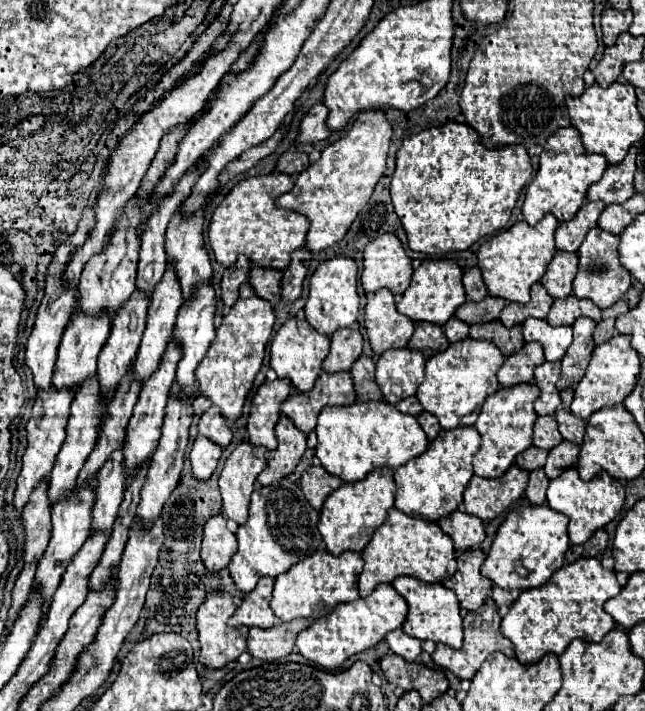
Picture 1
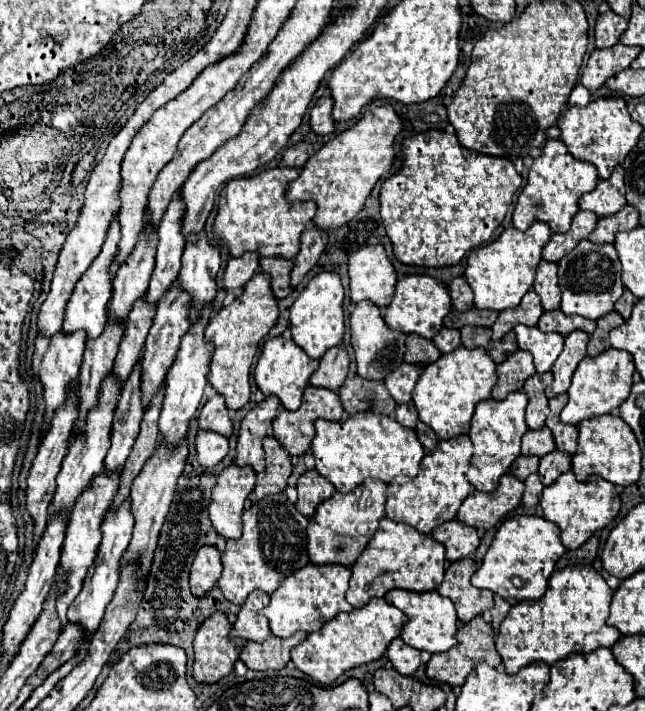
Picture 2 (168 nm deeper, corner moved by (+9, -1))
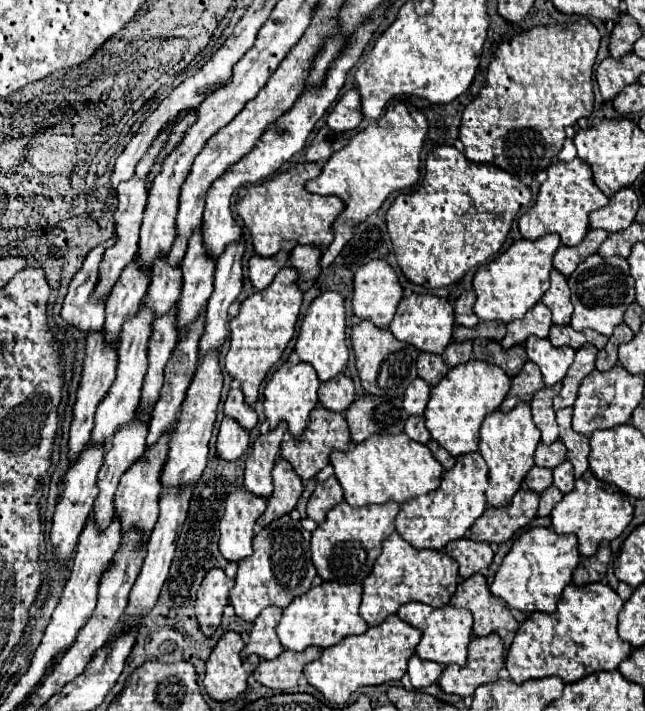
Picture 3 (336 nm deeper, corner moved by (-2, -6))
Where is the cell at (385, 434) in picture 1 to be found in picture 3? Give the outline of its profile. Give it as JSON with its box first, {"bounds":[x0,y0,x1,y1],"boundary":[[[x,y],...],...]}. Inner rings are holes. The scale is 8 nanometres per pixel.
{"bounds":[331,434,443,506],"boundary":[[[373,434],[351,450],[333,450],[331,466],[345,492],[345,502],[351,506],[383,504],[387,500],[403,504],[409,498],[435,490],[443,474],[443,466],[433,458],[431,450],[407,434]]]}

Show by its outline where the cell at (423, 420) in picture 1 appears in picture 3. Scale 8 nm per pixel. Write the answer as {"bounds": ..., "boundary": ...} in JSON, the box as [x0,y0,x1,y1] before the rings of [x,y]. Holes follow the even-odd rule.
{"bounds":[427,440,456,470],"boundary":[[[429,440],[429,442],[427,442],[427,448],[431,450],[445,470],[449,470],[449,468],[452,468],[455,465],[456,459],[452,457],[443,446],[439,446],[439,442]]]}

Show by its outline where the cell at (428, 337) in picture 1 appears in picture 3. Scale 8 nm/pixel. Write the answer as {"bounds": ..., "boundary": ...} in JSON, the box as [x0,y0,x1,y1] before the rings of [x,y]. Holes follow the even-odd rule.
{"bounds":[417,352,447,386],"boundary":[[[419,352],[419,358],[417,358],[417,372],[423,380],[427,380],[431,386],[435,386],[447,372],[447,364],[443,362],[441,356],[437,354],[423,354]]]}

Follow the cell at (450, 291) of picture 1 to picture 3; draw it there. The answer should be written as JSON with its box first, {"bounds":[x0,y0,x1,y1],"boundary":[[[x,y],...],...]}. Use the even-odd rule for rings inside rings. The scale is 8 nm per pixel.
{"bounds":[389,294,455,354],"boundary":[[[411,294],[409,298],[403,298],[397,314],[389,326],[393,336],[397,340],[413,344],[417,350],[423,352],[433,352],[433,354],[443,354],[445,346],[451,342],[451,332],[455,326],[455,316],[453,316],[453,306],[435,294]]]}

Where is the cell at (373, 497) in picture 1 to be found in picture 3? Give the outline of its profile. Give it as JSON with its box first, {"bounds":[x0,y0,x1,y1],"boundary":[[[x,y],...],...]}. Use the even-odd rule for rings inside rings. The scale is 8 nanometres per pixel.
{"bounds":[311,502,399,584],"boundary":[[[341,502],[331,512],[323,524],[317,526],[311,538],[313,564],[317,574],[327,582],[345,582],[345,584],[361,584],[377,556],[381,554],[381,542],[395,532],[395,516],[399,512],[397,502],[385,502],[383,506],[359,506],[351,508],[347,502]]]}

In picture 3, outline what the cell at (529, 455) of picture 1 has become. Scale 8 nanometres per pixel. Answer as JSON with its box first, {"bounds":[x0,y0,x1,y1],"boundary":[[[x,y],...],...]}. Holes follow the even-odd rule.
{"bounds":[523,466,553,492],"boundary":[[[533,466],[523,480],[523,486],[533,490],[533,492],[543,492],[551,484],[553,484],[553,470],[551,468],[539,468],[539,466]]]}

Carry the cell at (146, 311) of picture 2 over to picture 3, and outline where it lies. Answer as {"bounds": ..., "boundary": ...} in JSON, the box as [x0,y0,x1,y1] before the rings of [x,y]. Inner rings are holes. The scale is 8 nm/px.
{"bounds":[145,260,181,318],"boundary":[[[159,260],[155,262],[151,272],[145,306],[155,314],[155,318],[161,318],[179,300],[179,290],[181,290],[181,270],[169,266],[167,260]]]}

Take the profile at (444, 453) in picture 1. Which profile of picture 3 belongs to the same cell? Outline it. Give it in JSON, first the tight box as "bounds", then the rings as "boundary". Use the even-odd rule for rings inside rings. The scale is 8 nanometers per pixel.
{"bounds":[397,452,487,550],"boundary":[[[469,452],[457,458],[455,466],[445,470],[439,490],[403,502],[397,514],[397,532],[415,548],[441,550],[447,542],[463,538],[471,524],[487,508],[487,464],[479,452]]]}

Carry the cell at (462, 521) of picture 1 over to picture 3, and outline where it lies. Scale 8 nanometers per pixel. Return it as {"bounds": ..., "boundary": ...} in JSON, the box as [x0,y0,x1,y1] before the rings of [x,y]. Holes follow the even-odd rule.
{"bounds":[445,538,493,578],"boundary":[[[461,538],[461,540],[449,542],[445,546],[445,552],[453,560],[457,560],[461,578],[469,578],[475,572],[481,572],[493,560],[493,550],[489,548],[489,544],[485,544],[485,542],[471,542],[469,538]]]}

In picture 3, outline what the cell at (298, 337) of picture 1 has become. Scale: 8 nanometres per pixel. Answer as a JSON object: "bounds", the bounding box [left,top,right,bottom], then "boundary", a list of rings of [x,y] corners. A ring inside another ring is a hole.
{"bounds":[265,362,321,438],"boundary":[[[283,362],[265,386],[265,416],[271,428],[275,428],[281,420],[285,420],[289,424],[289,432],[297,438],[309,422],[309,412],[319,404],[319,398],[317,398],[319,384],[321,382],[313,366],[307,366],[305,362],[299,362],[299,364]]]}

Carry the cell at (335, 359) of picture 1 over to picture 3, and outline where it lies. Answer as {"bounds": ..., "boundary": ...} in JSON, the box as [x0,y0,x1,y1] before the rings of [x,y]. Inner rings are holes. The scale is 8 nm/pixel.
{"bounds":[319,372,355,412],"boundary":[[[345,372],[337,374],[331,382],[323,382],[319,386],[319,402],[333,412],[343,412],[355,400],[355,384],[353,378]]]}

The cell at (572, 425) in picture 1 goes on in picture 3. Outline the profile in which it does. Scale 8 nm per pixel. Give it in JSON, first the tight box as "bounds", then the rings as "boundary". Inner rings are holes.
{"bounds":[557,410,589,478],"boundary":[[[561,410],[557,414],[557,422],[559,422],[559,440],[567,446],[567,460],[573,464],[575,468],[575,478],[579,478],[587,468],[587,456],[589,456],[589,438],[583,434],[573,432],[571,428],[571,412],[569,410]]]}

